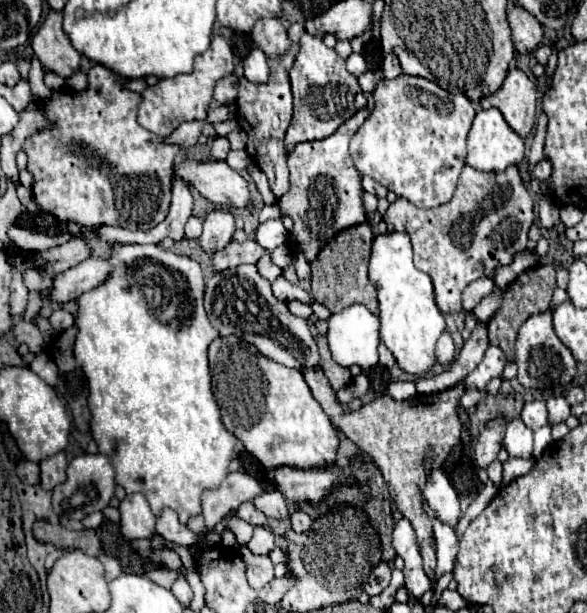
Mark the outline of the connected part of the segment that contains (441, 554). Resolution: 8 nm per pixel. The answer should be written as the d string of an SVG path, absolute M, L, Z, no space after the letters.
M426 502L422 506L430 518L432 534L436 540L436 560L438 560L436 570L438 572L452 572L456 558L458 558L458 536L454 532L454 526L438 520L438 514Z

